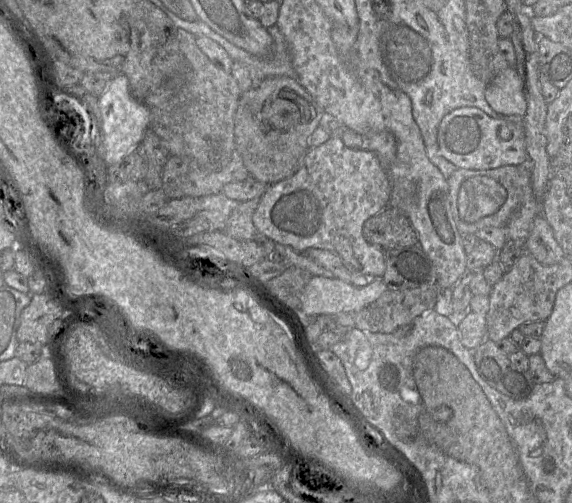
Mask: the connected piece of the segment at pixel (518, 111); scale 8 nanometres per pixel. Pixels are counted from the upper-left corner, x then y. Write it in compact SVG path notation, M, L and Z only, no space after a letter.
M515 67L506 68L487 84L485 98L503 115L524 116L527 111L523 81Z

